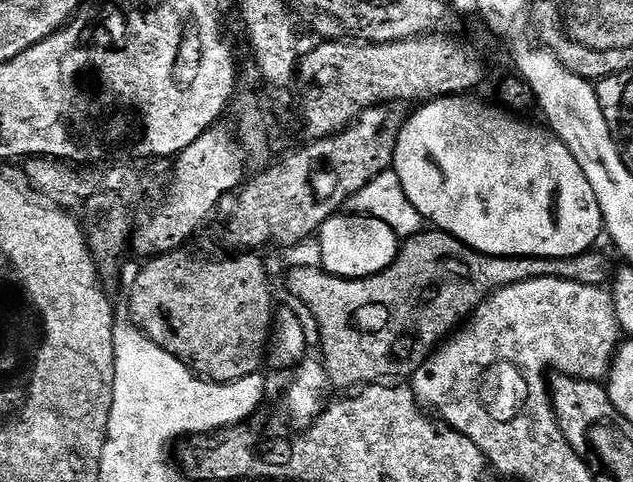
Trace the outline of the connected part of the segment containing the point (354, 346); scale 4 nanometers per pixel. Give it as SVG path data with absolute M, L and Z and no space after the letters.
M423 230L418 235L409 237L399 247L398 256L392 264L374 276L350 280L348 277L333 276L321 266L294 268L286 280L286 288L308 308L319 325L323 354L320 358L329 385L344 390L342 392L350 392L366 385L413 377L415 370L426 361L426 357L459 325L469 321L474 311L491 294L507 288L510 284L551 276L584 286L600 288L609 285L612 280L610 260L598 251L581 252L578 256L486 256L482 252L475 252L446 232Z

